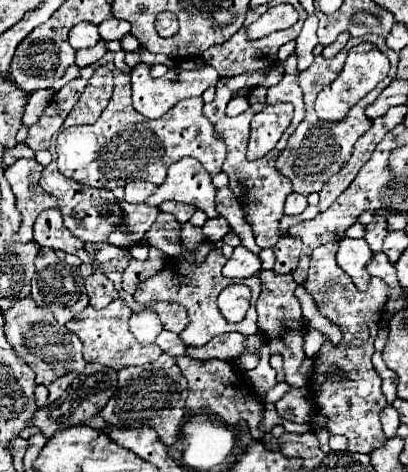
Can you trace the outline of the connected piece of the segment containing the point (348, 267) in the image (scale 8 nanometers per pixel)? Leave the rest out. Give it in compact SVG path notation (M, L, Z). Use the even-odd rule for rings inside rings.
M345 237L339 241L337 263L351 277L359 291L367 291L371 275L367 275L367 263L371 263L373 251L369 249L365 239Z

